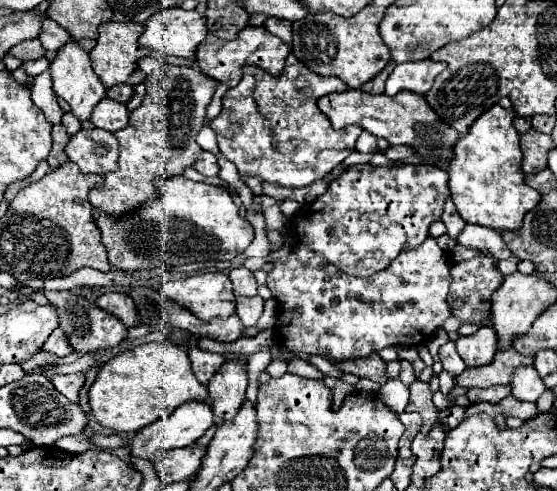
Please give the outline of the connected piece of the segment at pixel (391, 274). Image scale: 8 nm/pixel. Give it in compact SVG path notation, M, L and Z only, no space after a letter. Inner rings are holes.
M432 237L416 249L402 251L386 269L370 277L342 273L306 245L294 245L288 255L272 261L266 287L278 301L276 337L286 351L302 359L320 355L340 363L364 359L390 345L418 345L450 317L446 301L450 261Z

